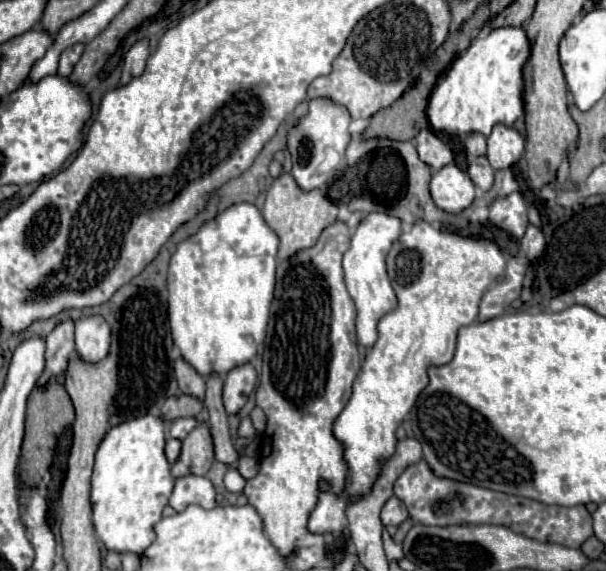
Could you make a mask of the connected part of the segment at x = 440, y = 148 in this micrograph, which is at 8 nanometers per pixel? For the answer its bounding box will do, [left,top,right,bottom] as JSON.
[413,128,453,170]

